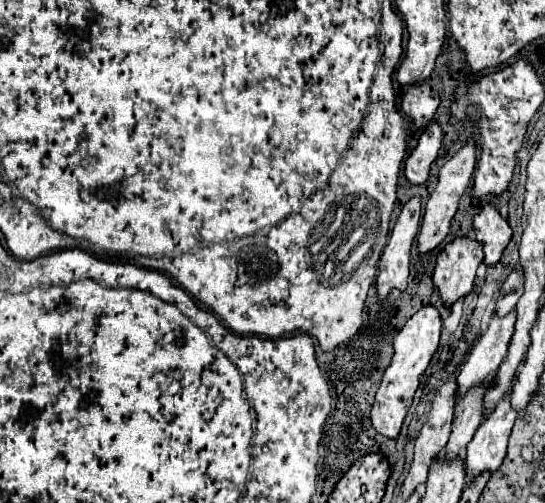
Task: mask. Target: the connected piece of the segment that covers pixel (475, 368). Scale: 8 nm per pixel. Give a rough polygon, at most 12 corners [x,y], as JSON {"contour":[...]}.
{"contour":[[516,312],[494,316],[458,374],[460,392],[506,358]]}

